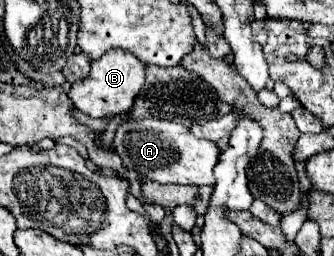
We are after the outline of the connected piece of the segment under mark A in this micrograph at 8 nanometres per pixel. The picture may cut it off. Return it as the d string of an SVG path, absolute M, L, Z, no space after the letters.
M129 118L115 134L115 150L129 170L145 174L161 184L215 184L213 168L219 162L219 146L211 140L195 138L185 126L167 120L133 120Z

